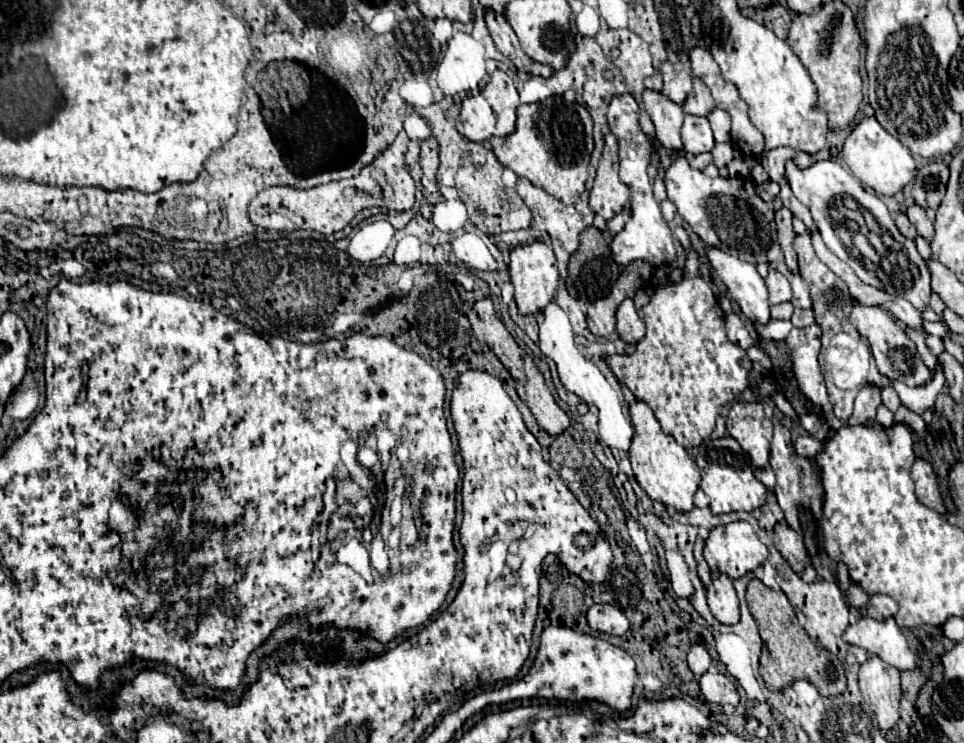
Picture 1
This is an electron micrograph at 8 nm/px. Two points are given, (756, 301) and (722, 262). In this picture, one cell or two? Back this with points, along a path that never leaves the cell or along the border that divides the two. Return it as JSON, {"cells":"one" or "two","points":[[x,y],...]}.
{"cells":"one","points":[[744,279]]}

